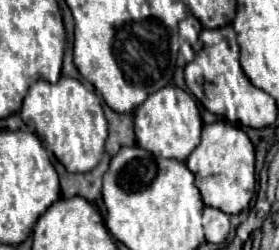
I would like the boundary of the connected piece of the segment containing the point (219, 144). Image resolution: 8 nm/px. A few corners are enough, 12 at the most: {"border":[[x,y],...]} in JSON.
{"border":[[222,120],[186,166],[206,206],[240,214],[256,190],[254,146]]}

